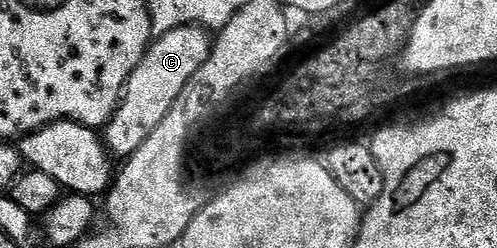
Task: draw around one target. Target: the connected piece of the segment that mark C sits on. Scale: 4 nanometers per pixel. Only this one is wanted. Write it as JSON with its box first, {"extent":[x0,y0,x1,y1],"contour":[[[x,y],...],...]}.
{"extent":[103,25,211,157],"contour":[[[190,25],[176,27],[167,33],[157,35],[150,43],[143,61],[131,73],[125,86],[125,93],[117,111],[109,118],[103,128],[106,147],[114,156],[128,157],[133,155],[165,117],[183,92],[184,86],[191,81],[197,70],[210,56],[211,35],[206,28]]]}

